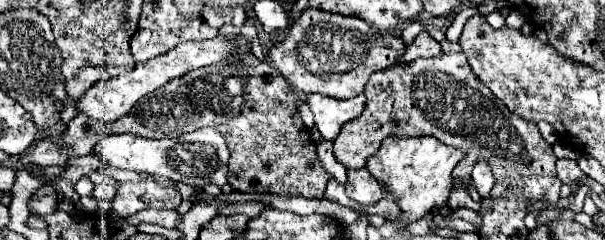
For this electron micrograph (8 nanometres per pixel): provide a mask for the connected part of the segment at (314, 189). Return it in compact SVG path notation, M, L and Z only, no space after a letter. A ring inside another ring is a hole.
M254 54L232 56L208 68L192 70L186 76L170 80L166 86L158 88L154 96L138 100L138 104L120 120L102 124L98 120L86 120L86 116L76 116L68 122L64 146L52 140L36 142L28 152L20 154L18 162L28 166L62 166L68 156L86 156L92 146L106 134L132 132L144 138L180 136L184 132L194 132L204 126L216 128L228 148L230 148L230 168L228 182L236 192L250 194L276 194L276 196L302 196L302 198L326 198L326 184L332 180L328 172L320 166L316 158L316 142L310 130L304 132L304 122L298 114L296 92L286 92L288 82L270 68L268 62L260 62Z

